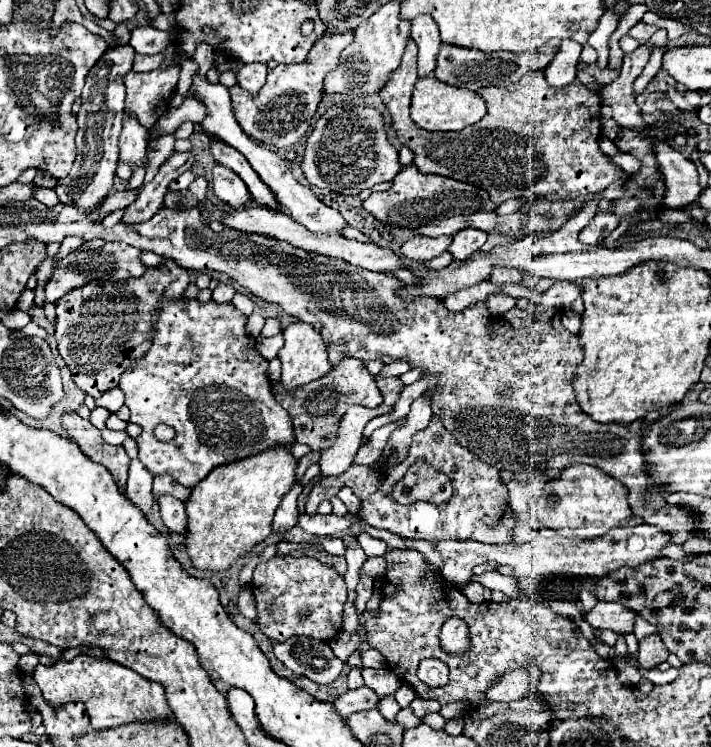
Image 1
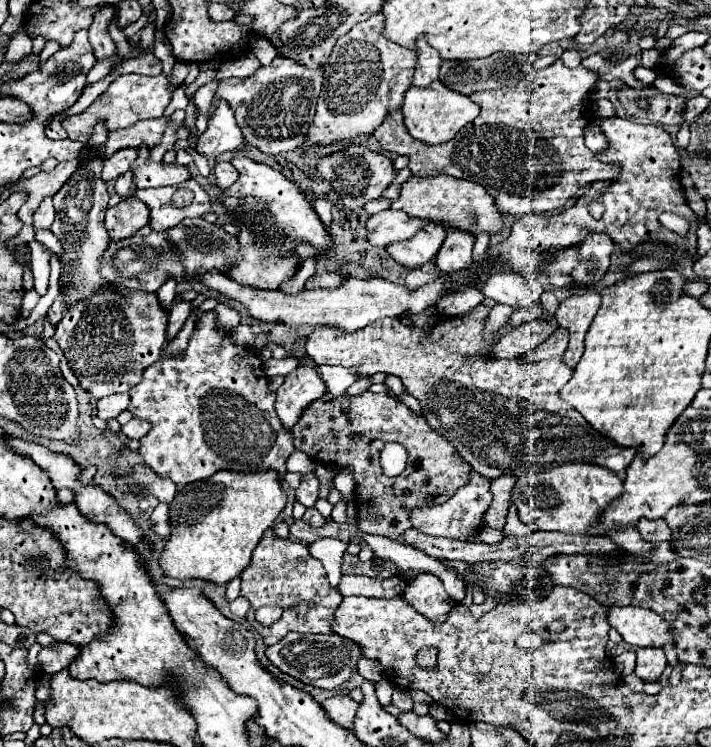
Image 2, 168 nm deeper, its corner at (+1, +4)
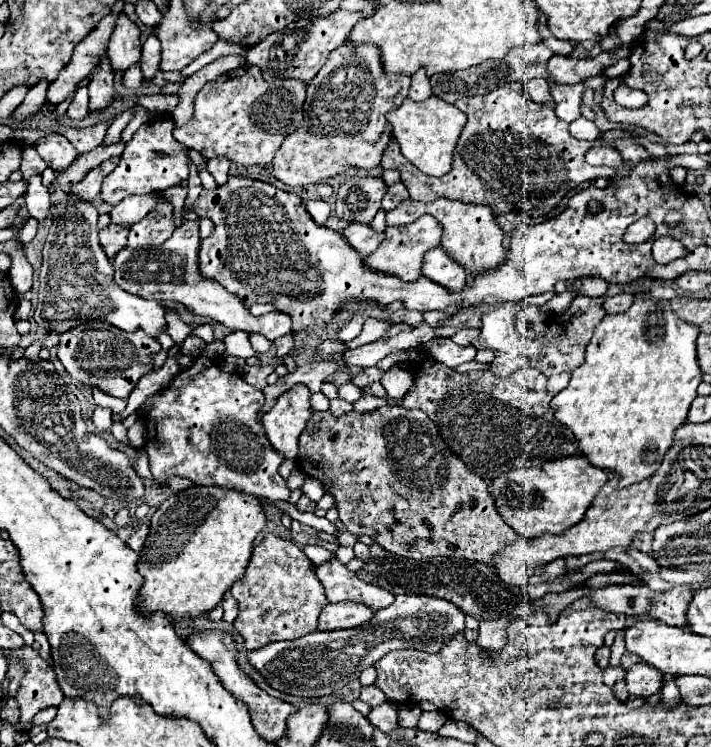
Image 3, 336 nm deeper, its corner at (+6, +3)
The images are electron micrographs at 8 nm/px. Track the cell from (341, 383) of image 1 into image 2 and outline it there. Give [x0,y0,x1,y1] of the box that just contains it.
[293,392,469,540]

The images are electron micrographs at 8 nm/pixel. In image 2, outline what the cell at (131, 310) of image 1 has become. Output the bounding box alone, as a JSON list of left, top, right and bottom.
[53,286,169,398]

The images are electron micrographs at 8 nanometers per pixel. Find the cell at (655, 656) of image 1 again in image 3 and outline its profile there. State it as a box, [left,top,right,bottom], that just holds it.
[626,663,662,699]

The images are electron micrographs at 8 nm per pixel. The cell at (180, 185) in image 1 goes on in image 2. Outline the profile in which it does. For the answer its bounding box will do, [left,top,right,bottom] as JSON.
[131,146,189,188]

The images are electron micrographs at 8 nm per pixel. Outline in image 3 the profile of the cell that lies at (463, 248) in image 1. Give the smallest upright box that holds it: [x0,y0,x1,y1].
[422,247,466,293]

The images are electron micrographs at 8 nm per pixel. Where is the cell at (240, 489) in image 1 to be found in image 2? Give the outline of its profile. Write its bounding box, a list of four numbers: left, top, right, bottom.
[159,470,287,584]

